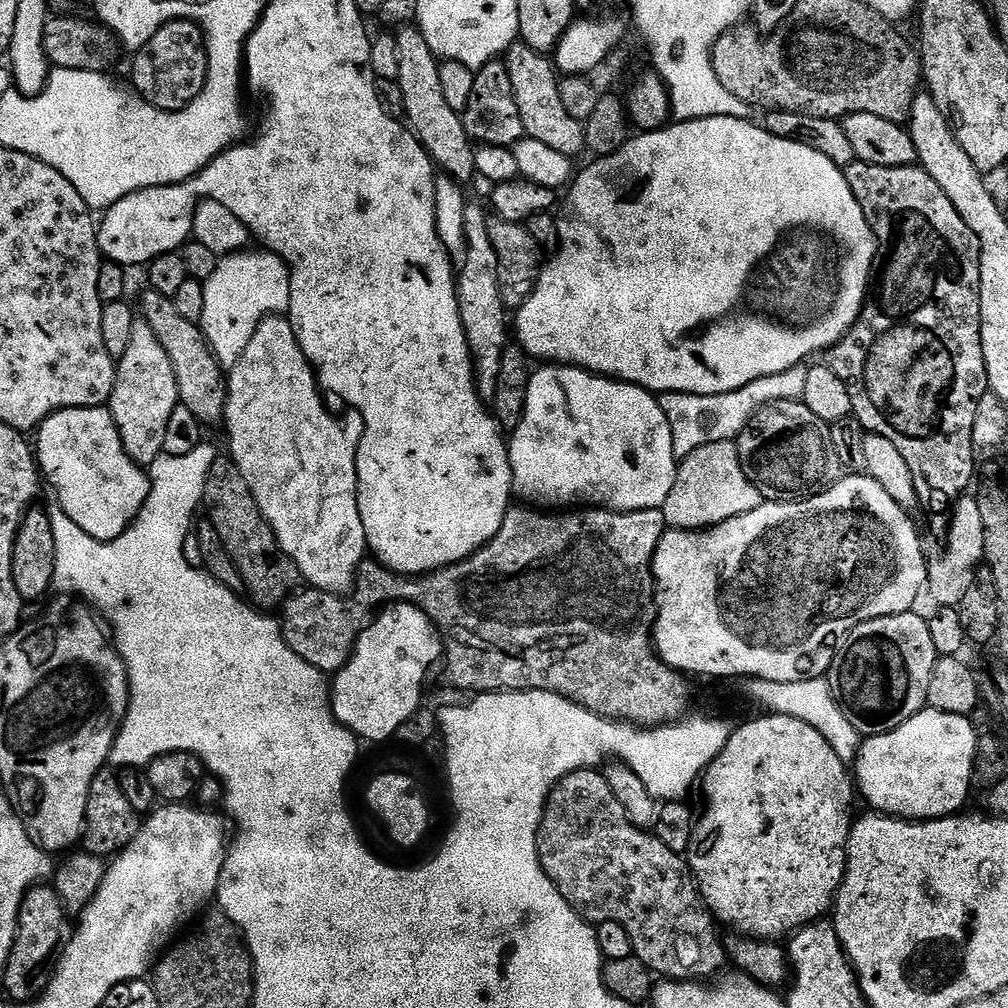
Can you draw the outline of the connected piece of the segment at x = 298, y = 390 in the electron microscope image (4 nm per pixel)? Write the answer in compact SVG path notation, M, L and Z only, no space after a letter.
M283 315L263 320L254 338L250 338L250 346L242 350L242 358L227 373L226 383L228 401L222 424L228 427L227 451L238 470L242 470L242 478L246 478L282 550L298 566L305 585L321 592L347 593L368 547L356 493L356 455L364 433L360 413L349 411L345 420L335 420L328 413L312 364L302 354L292 324Z

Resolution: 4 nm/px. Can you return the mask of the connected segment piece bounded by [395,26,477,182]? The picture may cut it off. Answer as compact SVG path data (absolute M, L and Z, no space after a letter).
M404 26L399 30L401 32L395 33L398 46L398 78L395 82L402 90L403 119L421 146L428 151L433 165L444 171L441 173L445 177L457 182L471 181L477 175L474 141L466 134L463 115L450 110L446 97L442 95L442 85L438 79L441 61L430 50L419 27Z

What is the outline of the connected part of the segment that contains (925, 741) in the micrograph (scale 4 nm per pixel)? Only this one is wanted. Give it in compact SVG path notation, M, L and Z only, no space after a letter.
M925 707L924 711L914 714L902 726L895 728L893 732L887 732L881 736L867 737L861 743L860 750L856 754L854 761L854 784L862 795L868 799L869 809L875 810L877 813L885 816L895 816L897 818L915 818L916 820L939 820L942 816L950 816L961 811L960 807L968 800L968 791L973 791L972 767L974 766L974 758L976 757L976 741L978 739L978 731L972 725L973 721L966 716L958 714L946 714L939 712L930 707Z

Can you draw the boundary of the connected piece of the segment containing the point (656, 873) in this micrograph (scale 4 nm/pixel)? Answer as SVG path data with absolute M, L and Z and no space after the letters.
M579 768L552 787L536 832L536 853L542 870L568 905L593 926L618 922L618 926L630 934L635 956L657 977L708 982L725 971L726 948L722 936L720 940L716 933L717 921L705 905L687 859L670 850L670 846L651 831L634 826L634 822L626 818L626 810L622 810L622 802L614 798L614 790L610 790L603 771Z

